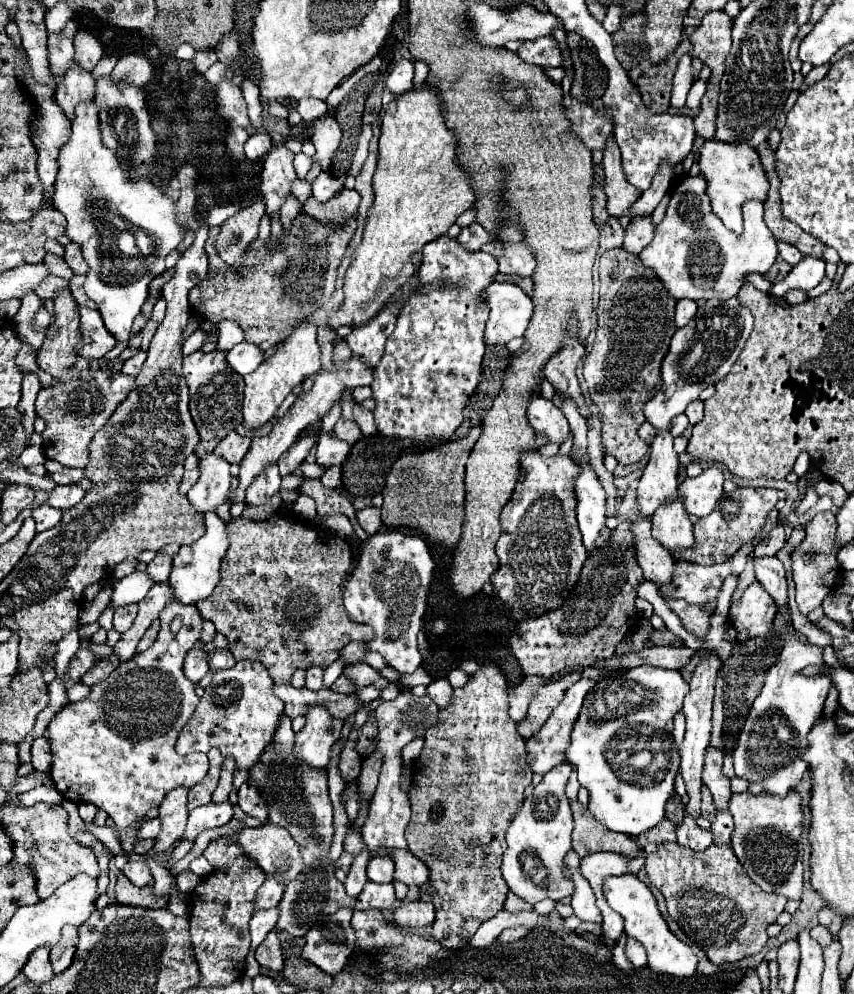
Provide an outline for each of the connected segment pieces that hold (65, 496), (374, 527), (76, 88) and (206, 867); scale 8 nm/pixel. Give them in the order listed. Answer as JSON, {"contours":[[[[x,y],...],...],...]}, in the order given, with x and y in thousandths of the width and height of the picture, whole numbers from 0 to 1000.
{"contours":[[[[77,487],[77,489],[68,489],[59,495],[59,507],[63,511],[70,511],[70,513],[77,513],[77,511],[84,511],[89,509],[96,501],[98,501],[98,493],[91,489],[91,487]]],[[[438,509],[417,515],[417,521],[419,521],[419,527],[422,527],[431,537],[443,535],[445,529],[447,529],[447,523],[445,523],[445,511],[438,511]]],[[[87,64],[70,87],[66,89],[66,103],[75,111],[80,121],[87,121],[87,111],[94,103],[110,99],[110,78],[105,72],[94,70],[91,64]]],[[[232,861],[230,865],[225,865],[225,867],[222,867],[222,875],[225,875],[230,881],[241,883],[251,873],[239,865],[239,861]]]]}

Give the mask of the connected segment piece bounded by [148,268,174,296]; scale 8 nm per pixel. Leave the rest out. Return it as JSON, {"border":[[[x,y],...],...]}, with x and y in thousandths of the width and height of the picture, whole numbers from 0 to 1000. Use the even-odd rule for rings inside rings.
{"border":[[[199,270],[199,272],[194,272],[192,276],[183,278],[183,280],[176,284],[176,294],[173,294],[173,298],[183,298],[183,296],[187,296],[190,288],[192,288],[201,278],[204,278],[204,270]]]}

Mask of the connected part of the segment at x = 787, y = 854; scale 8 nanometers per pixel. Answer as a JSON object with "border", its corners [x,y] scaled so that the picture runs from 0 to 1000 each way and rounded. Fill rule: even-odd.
{"border":[[[876,795],[855,801],[855,819],[859,823],[859,837],[855,851],[862,863],[874,873],[876,881],[895,895],[916,899],[925,905],[939,903],[939,803],[932,795],[923,801],[878,799]]]}

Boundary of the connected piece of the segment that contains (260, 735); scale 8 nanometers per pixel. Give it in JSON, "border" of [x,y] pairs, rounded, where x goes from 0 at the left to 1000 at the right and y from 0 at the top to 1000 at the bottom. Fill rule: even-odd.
{"border":[[[281,664],[269,674],[251,676],[222,726],[208,740],[206,757],[218,761],[222,757],[241,759],[246,753],[255,753],[260,761],[272,761],[276,765],[279,775],[293,775],[293,769],[302,767],[307,753],[316,748],[316,740],[321,740],[321,732],[326,730],[326,720],[333,718],[333,708],[321,700],[319,690],[321,686],[311,672],[295,664]]]}

